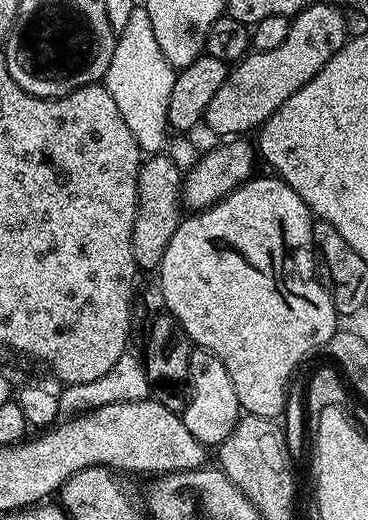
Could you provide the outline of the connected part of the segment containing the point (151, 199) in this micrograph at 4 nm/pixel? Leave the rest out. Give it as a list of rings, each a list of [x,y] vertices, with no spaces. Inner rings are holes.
[[[149,155],[142,160],[137,180],[135,227],[131,231],[131,251],[135,254],[138,270],[160,270],[163,255],[167,251],[167,243],[171,239],[171,235],[175,235],[177,226],[183,220],[183,213],[179,208],[179,190],[182,184],[182,166],[175,164],[172,157]],[[177,205],[179,210],[177,210]]]

